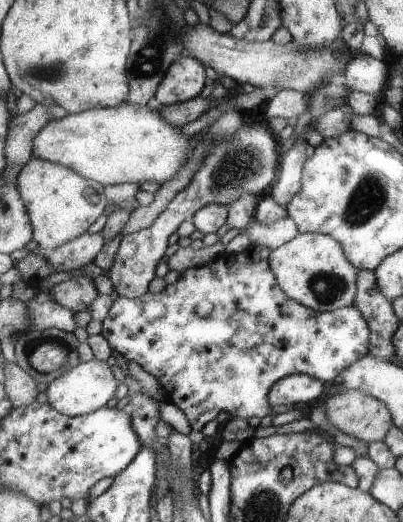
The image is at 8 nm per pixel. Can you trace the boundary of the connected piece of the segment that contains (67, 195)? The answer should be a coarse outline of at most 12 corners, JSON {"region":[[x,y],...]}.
{"region":[[34,158],[16,179],[45,253],[108,207],[101,183]]}

